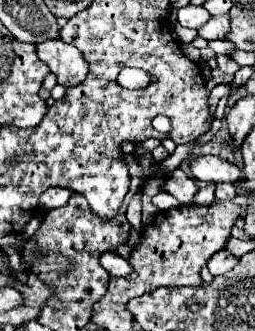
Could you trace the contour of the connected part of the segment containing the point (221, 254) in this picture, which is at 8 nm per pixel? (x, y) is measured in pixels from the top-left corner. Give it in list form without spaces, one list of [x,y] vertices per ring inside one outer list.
[[[221,248],[219,252],[215,252],[215,254],[209,258],[209,262],[207,262],[209,272],[211,272],[213,276],[219,276],[219,274],[229,272],[235,264],[237,264],[237,258],[235,258],[233,254],[229,254],[225,248]]]

